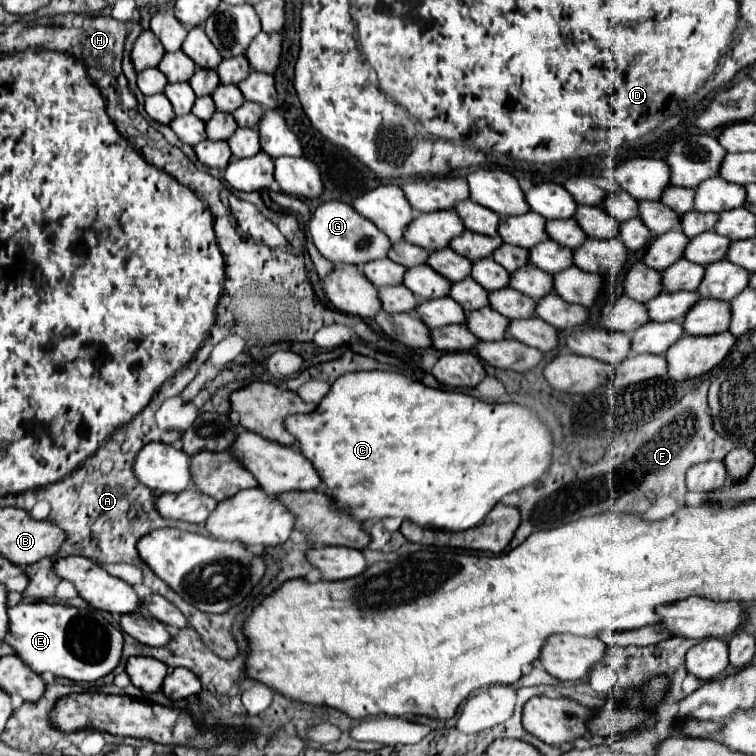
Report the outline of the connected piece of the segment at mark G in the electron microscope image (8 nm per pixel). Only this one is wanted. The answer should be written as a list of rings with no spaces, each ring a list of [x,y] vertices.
[[[329,201],[317,207],[317,211],[311,217],[309,231],[313,237],[315,247],[319,253],[331,261],[333,265],[349,263],[349,265],[363,265],[375,259],[385,259],[387,251],[391,247],[391,241],[363,215],[359,215],[351,205],[341,201]]]

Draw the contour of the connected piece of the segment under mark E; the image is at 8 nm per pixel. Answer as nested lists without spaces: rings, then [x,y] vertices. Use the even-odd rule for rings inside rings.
[[[19,603],[7,609],[9,613],[9,631],[5,643],[9,643],[21,661],[31,667],[35,673],[51,671],[55,677],[65,677],[71,681],[97,681],[113,671],[119,663],[123,649],[123,635],[117,627],[107,623],[95,609],[77,609],[69,605],[51,605],[51,603]]]

